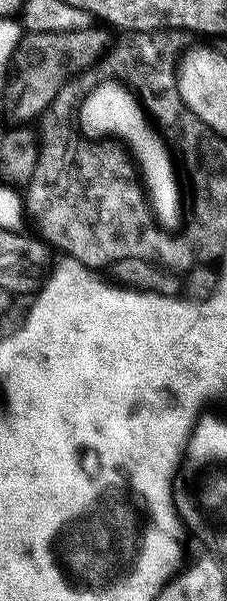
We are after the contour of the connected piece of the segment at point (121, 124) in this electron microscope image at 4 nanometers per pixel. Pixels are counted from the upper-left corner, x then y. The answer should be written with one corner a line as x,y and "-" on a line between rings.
103,80
100,91
96,91
91,97
84,98
78,115
88,123
90,132
101,133
101,128
107,131
120,131
124,135
128,146
139,151
140,159
143,160
144,169
147,172
148,183
151,183
152,195
156,204
156,211
164,223
175,223
176,220
176,191
175,180
178,177
174,171
172,159
162,143
159,135
146,121
145,110
141,102
129,92
131,91
124,83
112,80

